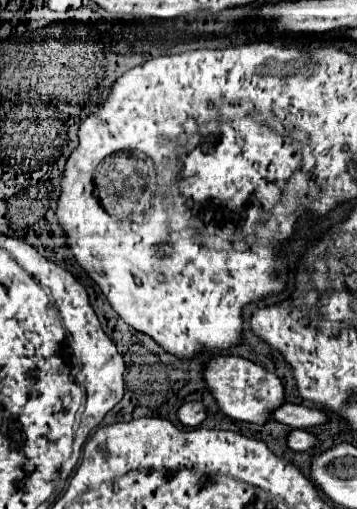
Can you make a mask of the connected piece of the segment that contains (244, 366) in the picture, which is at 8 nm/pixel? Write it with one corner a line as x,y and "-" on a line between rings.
239,356
213,358
205,366
205,380
207,380
207,386
213,392
219,408
235,420
263,426
271,420
273,410
277,410
279,406
285,404
285,388
281,384
281,380
275,374
253,364
251,360
245,360

